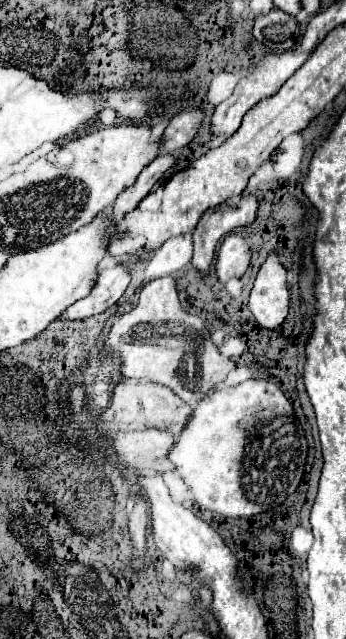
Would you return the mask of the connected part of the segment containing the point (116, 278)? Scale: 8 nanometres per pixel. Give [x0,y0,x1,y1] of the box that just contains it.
[60,255,130,321]

